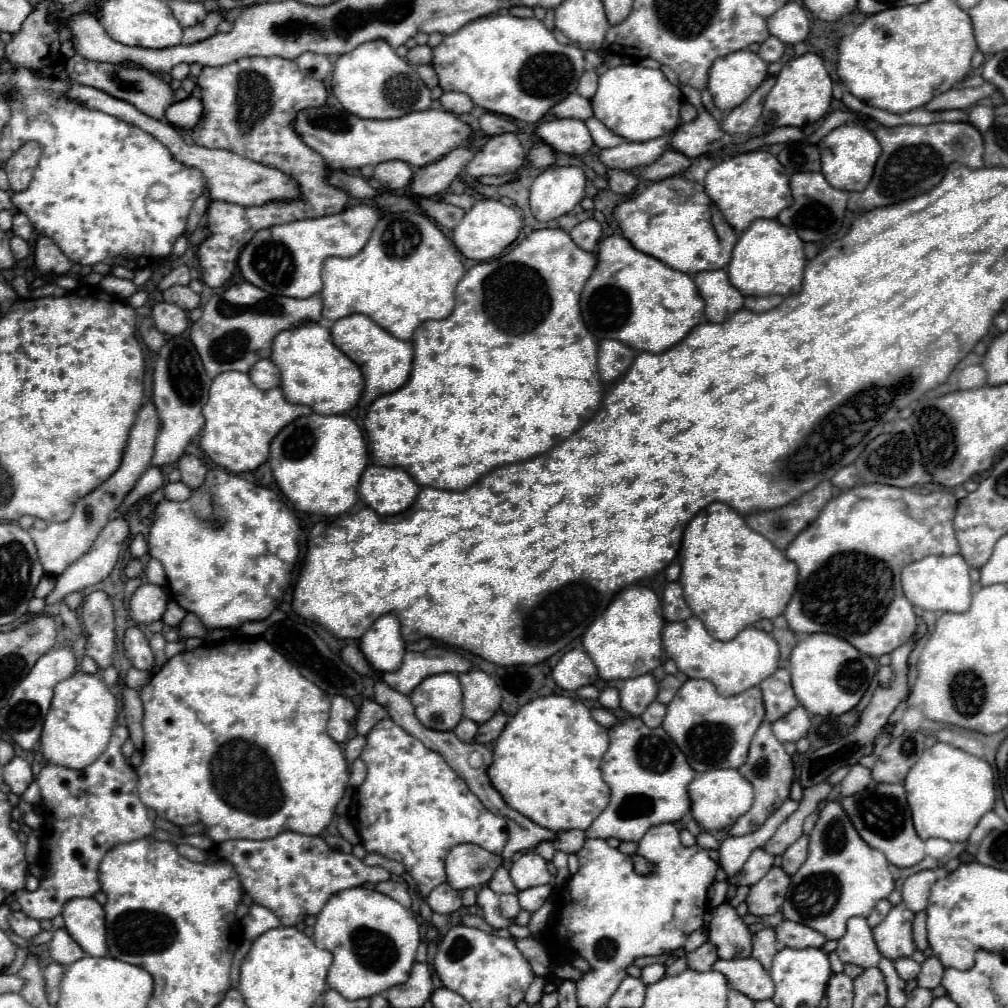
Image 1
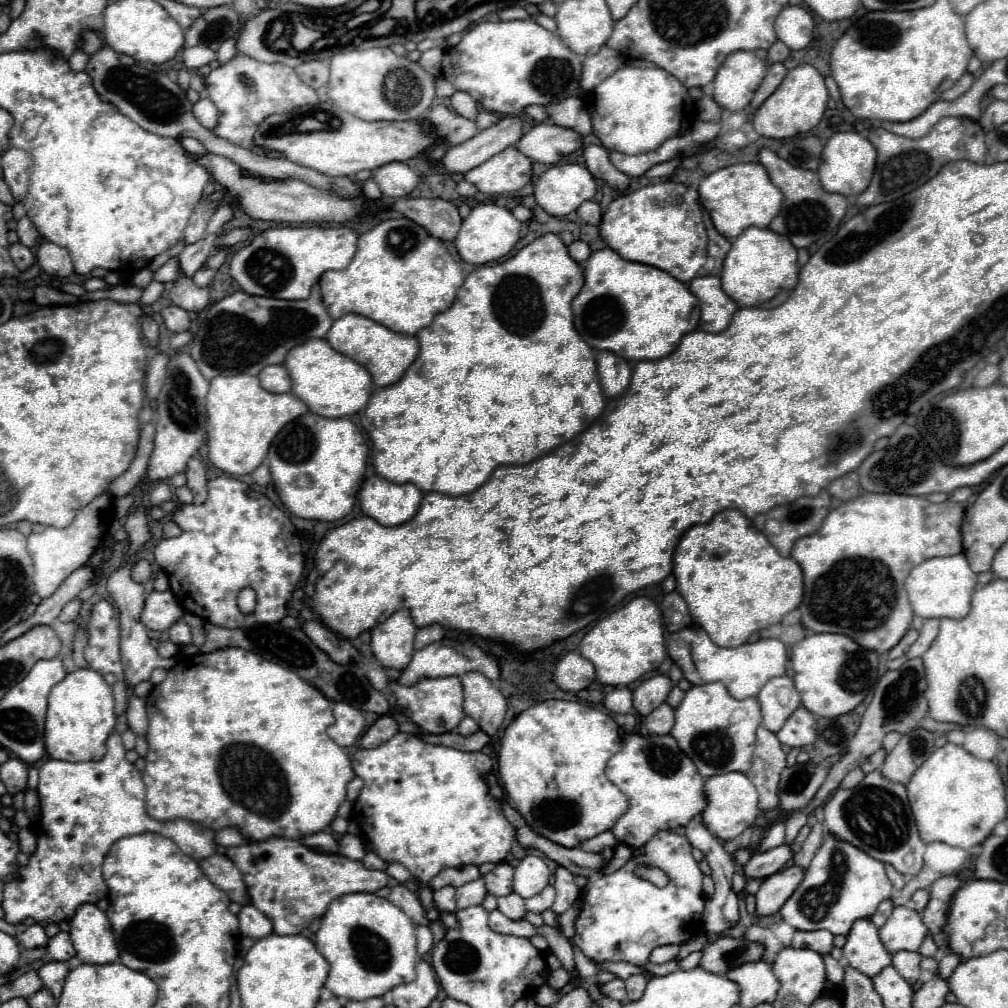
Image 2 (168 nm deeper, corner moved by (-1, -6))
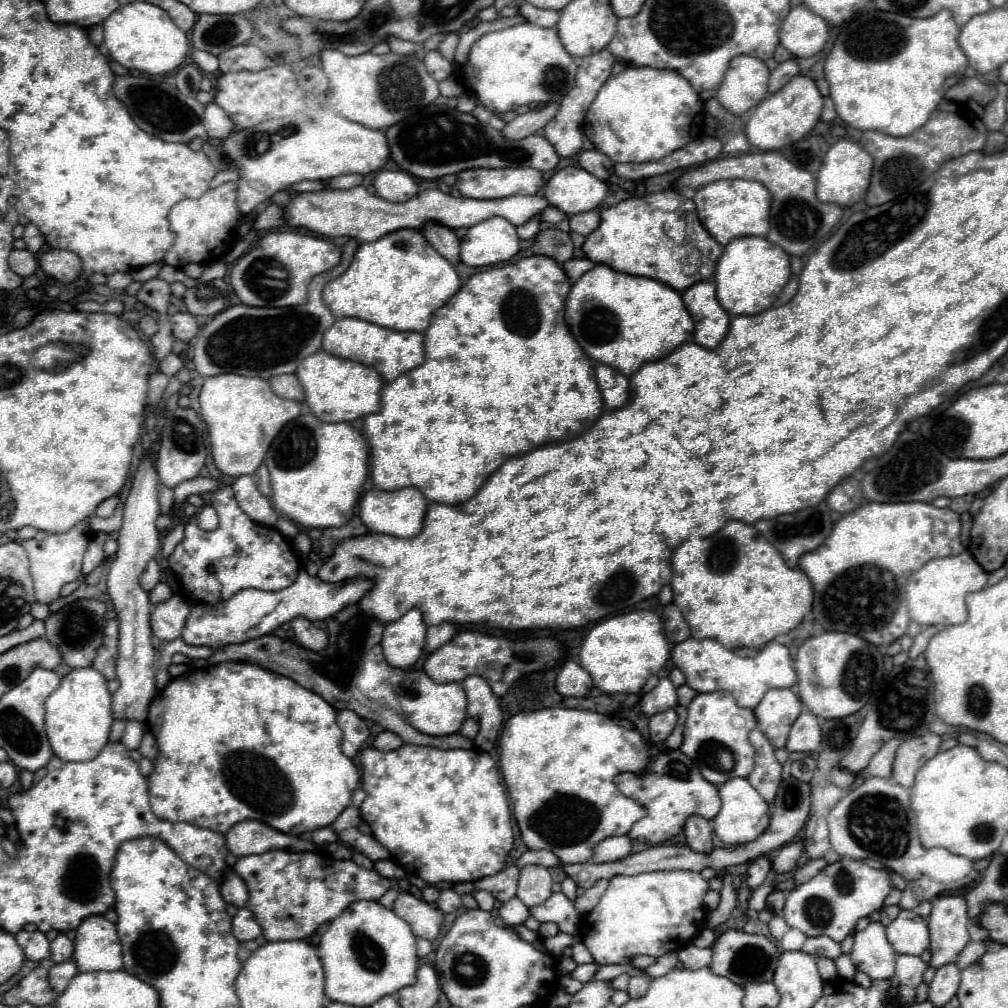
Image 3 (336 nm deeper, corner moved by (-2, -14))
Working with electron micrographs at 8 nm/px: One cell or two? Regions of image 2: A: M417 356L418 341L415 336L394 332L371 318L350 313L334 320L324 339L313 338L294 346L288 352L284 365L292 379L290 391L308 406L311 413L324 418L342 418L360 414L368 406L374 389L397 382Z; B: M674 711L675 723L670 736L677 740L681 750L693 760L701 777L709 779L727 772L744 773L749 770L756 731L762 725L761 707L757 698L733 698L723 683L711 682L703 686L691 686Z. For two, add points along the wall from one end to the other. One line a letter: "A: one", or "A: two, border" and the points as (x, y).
A: two, border (323, 339), (336, 351), (340, 351), (360, 363), (370, 373), (375, 387)
B: one

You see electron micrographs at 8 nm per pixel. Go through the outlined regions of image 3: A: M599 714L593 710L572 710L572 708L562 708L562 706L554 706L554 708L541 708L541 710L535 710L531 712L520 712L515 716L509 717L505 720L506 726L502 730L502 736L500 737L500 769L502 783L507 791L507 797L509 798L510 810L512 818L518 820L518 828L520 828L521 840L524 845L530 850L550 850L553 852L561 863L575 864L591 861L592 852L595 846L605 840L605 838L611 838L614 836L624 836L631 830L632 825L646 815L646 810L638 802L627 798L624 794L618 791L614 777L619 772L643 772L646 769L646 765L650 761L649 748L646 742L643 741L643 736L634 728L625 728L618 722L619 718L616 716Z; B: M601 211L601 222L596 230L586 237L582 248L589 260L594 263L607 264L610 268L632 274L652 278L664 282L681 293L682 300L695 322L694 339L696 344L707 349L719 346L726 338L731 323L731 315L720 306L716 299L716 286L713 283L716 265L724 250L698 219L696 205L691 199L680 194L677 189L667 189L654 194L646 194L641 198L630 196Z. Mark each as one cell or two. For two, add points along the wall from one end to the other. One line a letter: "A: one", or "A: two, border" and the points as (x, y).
A: one
B: two, border (712, 281), (698, 281), (681, 293)

